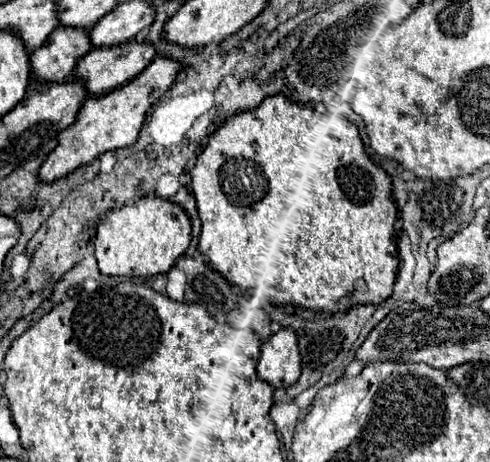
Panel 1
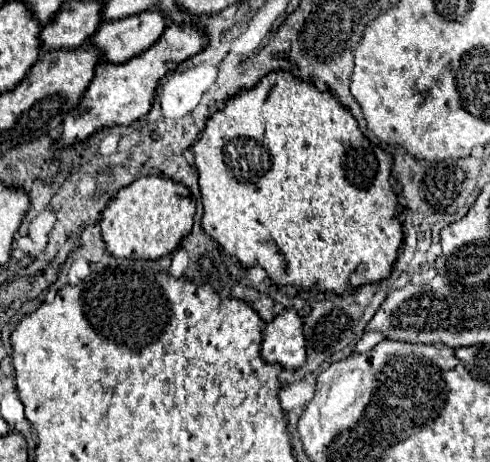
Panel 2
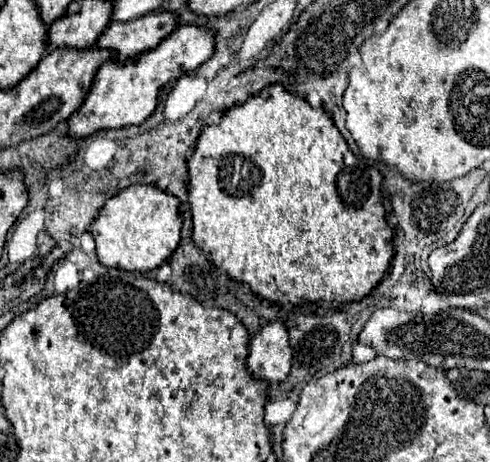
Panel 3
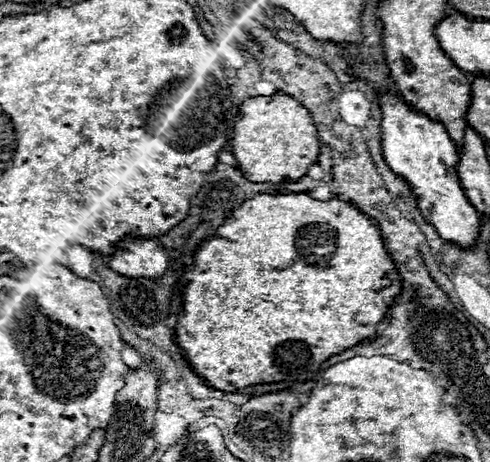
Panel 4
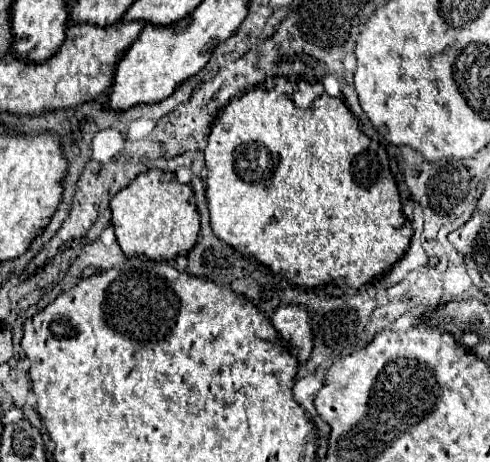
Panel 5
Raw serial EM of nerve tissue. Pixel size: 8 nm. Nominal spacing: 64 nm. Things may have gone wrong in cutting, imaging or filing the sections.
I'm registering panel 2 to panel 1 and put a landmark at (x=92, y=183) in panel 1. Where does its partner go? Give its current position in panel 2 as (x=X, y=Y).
(x=94, y=163)

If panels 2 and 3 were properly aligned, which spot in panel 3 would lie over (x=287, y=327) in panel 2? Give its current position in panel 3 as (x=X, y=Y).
(x=270, y=343)

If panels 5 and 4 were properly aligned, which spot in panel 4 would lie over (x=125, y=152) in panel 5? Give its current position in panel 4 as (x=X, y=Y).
(x=343, y=121)

